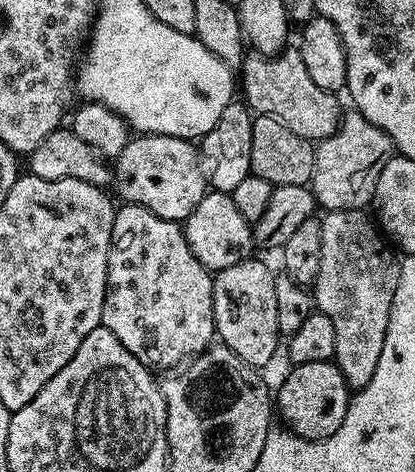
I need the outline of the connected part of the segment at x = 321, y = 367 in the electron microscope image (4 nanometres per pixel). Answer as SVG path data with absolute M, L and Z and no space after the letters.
M336 361L312 362L299 364L290 369L290 374L275 390L275 410L281 413L286 427L301 438L317 442L335 433L339 424L343 424L343 416L347 416L347 408L351 391L345 383L343 372Z

